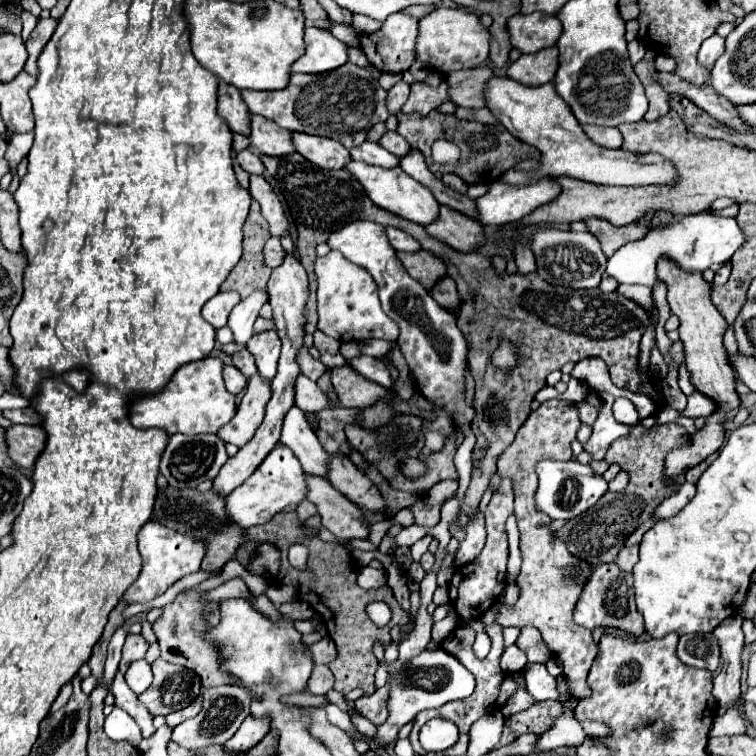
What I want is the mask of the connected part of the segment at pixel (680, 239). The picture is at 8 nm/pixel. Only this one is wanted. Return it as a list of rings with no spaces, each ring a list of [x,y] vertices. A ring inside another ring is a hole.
[[[712,212],[692,214],[684,218],[672,220],[668,226],[658,224],[654,226],[648,236],[640,242],[632,242],[622,246],[612,258],[608,258],[606,272],[614,276],[620,284],[644,284],[654,286],[656,278],[656,260],[660,256],[672,258],[684,270],[706,270],[714,262],[726,262],[732,254],[746,242],[742,228],[738,226],[736,218],[722,218],[714,216]]]

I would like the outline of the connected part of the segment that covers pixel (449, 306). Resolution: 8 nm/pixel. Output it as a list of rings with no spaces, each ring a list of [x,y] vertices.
[[[446,276],[446,278],[442,278],[436,286],[434,286],[434,290],[430,292],[432,294],[432,298],[436,298],[436,302],[440,304],[440,306],[444,306],[446,310],[450,310],[452,314],[460,314],[460,306],[462,306],[462,302],[460,302],[460,296],[458,296],[458,292],[456,292],[456,282],[450,278],[450,276]]]

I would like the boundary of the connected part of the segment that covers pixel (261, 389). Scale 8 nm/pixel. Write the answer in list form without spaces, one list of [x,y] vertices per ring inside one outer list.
[[[252,376],[246,388],[246,394],[240,400],[236,418],[232,418],[232,422],[222,426],[218,430],[218,436],[224,442],[232,442],[242,448],[254,436],[256,428],[260,426],[270,396],[272,396],[270,382],[264,380],[262,376]]]

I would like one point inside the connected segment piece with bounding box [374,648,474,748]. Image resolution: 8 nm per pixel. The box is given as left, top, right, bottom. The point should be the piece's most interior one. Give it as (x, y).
(446, 679)

